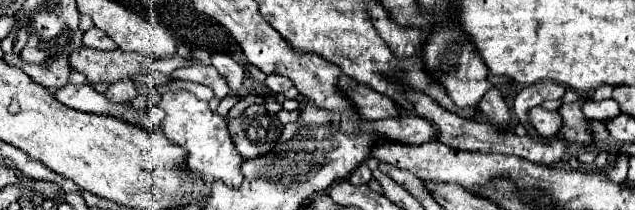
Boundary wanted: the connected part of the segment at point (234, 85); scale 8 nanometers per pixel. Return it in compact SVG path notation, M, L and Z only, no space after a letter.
M215 53L215 55L213 55L213 67L227 79L231 91L243 91L245 69L243 69L237 61L233 61L229 55Z

